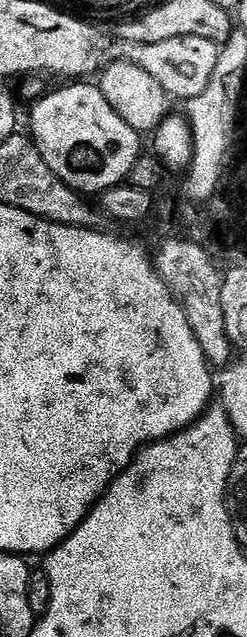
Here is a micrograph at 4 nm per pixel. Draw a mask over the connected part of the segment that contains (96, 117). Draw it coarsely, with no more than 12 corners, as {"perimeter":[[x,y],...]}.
{"perimeter":[[97,84],[33,102],[44,163],[83,195],[123,184],[143,138]]}

